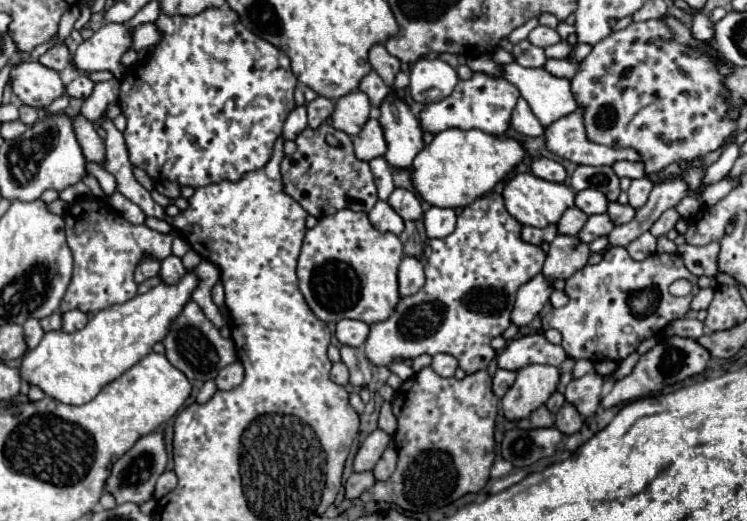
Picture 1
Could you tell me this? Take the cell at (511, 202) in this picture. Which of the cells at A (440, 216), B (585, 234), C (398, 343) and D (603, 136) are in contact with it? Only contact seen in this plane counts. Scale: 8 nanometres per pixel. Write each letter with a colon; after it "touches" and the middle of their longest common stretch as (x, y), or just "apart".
A: apart
B: apart
C: touches (510, 213)
D: apart

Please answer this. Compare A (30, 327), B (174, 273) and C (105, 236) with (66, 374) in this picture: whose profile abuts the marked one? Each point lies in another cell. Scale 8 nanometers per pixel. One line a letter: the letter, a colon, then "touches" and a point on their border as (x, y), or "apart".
A: touches (38, 343)
B: touches (176, 281)
C: touches (117, 304)

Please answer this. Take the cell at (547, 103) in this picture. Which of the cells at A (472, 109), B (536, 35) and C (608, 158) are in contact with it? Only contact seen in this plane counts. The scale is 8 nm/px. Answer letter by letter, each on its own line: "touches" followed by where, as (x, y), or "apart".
A: touches (512, 84)
B: apart
C: touches (561, 116)

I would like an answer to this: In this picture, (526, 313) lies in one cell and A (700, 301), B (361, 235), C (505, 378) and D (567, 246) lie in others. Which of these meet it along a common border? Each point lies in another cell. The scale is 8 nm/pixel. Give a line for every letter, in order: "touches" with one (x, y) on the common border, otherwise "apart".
A: apart
B: apart
C: apart
D: touches (545, 276)

